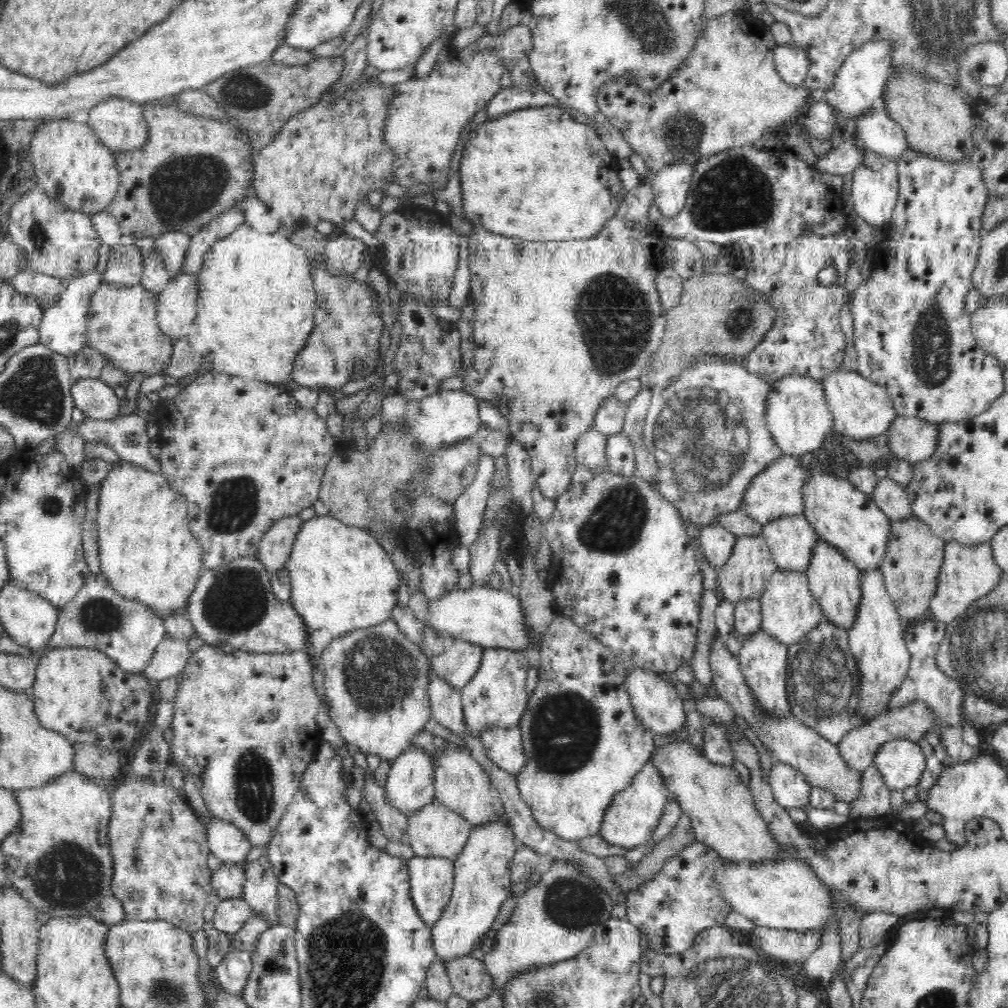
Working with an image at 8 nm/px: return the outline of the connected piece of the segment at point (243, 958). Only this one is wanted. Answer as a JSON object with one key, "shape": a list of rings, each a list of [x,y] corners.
{"shape":[[[237,948],[224,955],[214,970],[218,977],[218,984],[224,991],[240,997],[248,982],[251,968],[251,952]]]}

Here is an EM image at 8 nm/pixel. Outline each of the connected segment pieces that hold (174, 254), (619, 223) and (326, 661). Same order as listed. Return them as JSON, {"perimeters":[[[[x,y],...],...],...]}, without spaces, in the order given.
{"perimeters":[[[[182,232],[160,233],[153,249],[163,256],[163,263],[171,274],[178,272],[190,246],[191,237]]],[[[640,183],[625,194],[618,212],[606,222],[605,226],[602,226],[602,230],[594,238],[582,241],[559,241],[554,246],[542,246],[538,242],[494,234],[482,226],[476,225],[473,226],[473,232],[468,238],[468,263],[470,263],[472,278],[470,294],[474,306],[473,337],[477,348],[473,367],[467,372],[460,370],[459,374],[464,380],[462,390],[475,396],[478,402],[485,400],[507,418],[512,438],[516,439],[527,450],[533,480],[546,499],[555,500],[568,490],[574,469],[578,466],[574,452],[575,442],[587,430],[593,428],[596,411],[605,398],[612,396],[625,380],[642,379],[650,370],[653,355],[658,351],[664,338],[667,310],[661,306],[661,300],[656,289],[656,276],[665,268],[664,250],[666,246],[662,241],[664,234],[658,232],[656,222],[650,214],[650,207],[654,204],[653,186]]],[[[391,618],[366,626],[366,629],[352,630],[330,642],[320,656],[320,666],[324,670],[323,683],[331,721],[340,730],[344,742],[355,744],[365,755],[376,755],[392,763],[409,747],[414,736],[424,731],[432,718],[427,688],[432,669],[430,661]]]]}

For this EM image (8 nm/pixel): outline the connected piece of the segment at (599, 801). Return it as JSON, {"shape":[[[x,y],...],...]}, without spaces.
{"shape":[[[558,613],[554,617],[552,624],[547,628],[545,635],[541,637],[540,649],[541,661],[538,666],[539,680],[537,687],[534,690],[534,695],[529,698],[526,712],[522,720],[520,720],[520,724],[518,724],[526,754],[526,764],[524,764],[524,768],[516,775],[517,787],[521,799],[530,807],[531,813],[535,821],[538,822],[538,825],[546,830],[552,831],[552,833],[566,841],[578,841],[582,838],[599,834],[604,813],[608,806],[610,806],[614,796],[618,795],[627,786],[630,786],[636,774],[639,774],[640,770],[651,761],[655,753],[654,738],[656,738],[657,734],[645,729],[637,719],[634,709],[632,709],[630,696],[626,693],[625,678],[628,669],[624,666],[624,663],[620,662],[619,657],[610,648],[604,646],[597,638],[594,638],[589,632],[578,628],[573,620]]]}

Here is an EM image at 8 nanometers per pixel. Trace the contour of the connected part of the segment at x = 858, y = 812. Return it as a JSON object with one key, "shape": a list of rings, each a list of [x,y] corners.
{"shape":[[[871,765],[862,772],[860,796],[850,804],[850,819],[878,819],[890,814],[890,791],[876,766]]]}

